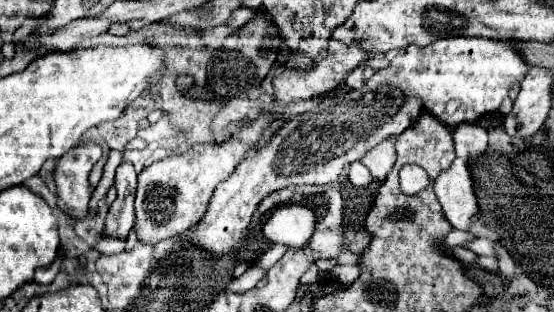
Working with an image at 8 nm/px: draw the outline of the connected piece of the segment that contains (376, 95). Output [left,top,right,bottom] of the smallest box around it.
[174,37,530,255]

